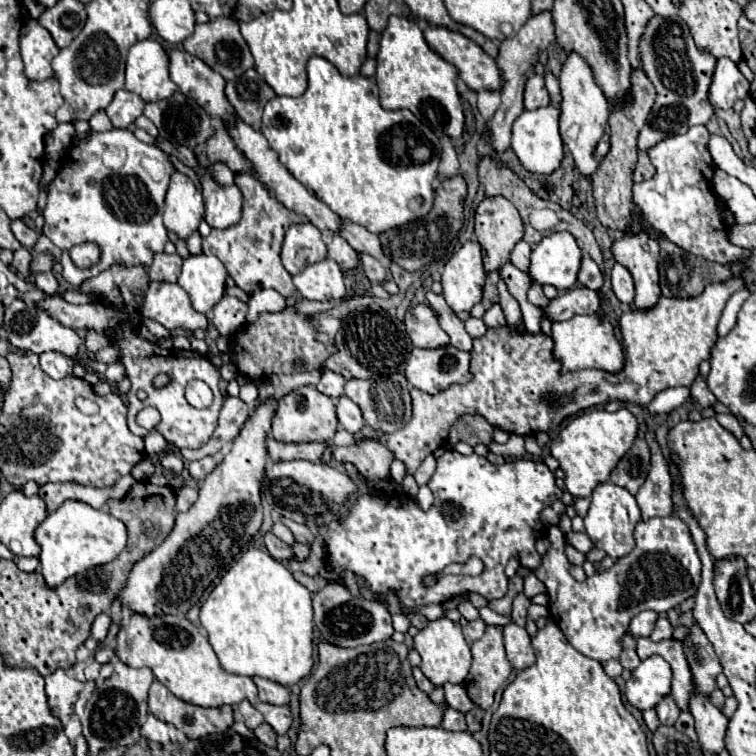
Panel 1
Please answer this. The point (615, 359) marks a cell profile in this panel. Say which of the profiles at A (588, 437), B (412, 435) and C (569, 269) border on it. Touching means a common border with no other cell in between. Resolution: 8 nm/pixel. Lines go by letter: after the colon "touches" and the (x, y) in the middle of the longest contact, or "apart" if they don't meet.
A: apart
B: touches (587, 367)
C: apart

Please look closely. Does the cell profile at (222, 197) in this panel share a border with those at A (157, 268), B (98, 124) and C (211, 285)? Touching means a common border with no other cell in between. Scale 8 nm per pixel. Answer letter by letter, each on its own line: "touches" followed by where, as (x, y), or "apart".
A: apart
B: apart
C: apart

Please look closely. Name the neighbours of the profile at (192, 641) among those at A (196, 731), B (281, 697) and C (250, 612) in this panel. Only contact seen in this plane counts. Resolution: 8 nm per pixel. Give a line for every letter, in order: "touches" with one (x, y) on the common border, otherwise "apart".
A: touches (190, 702)
B: touches (256, 687)
C: touches (219, 659)

